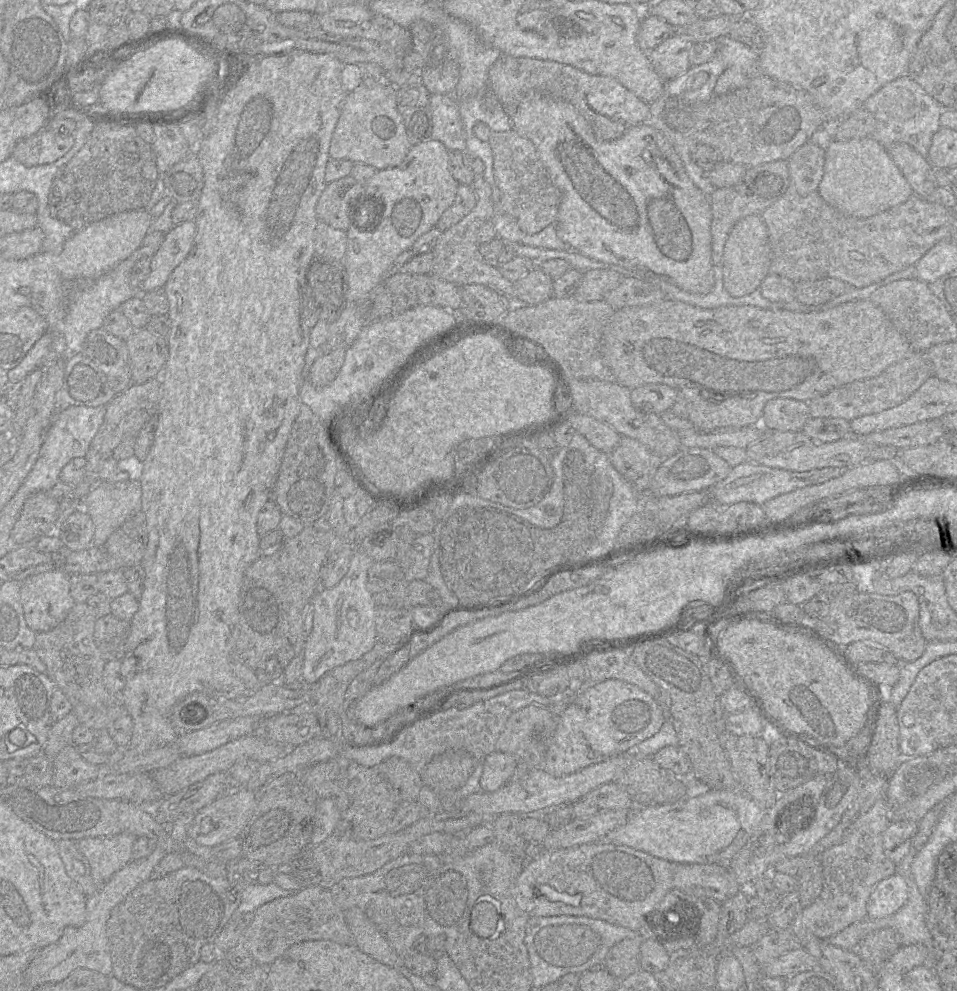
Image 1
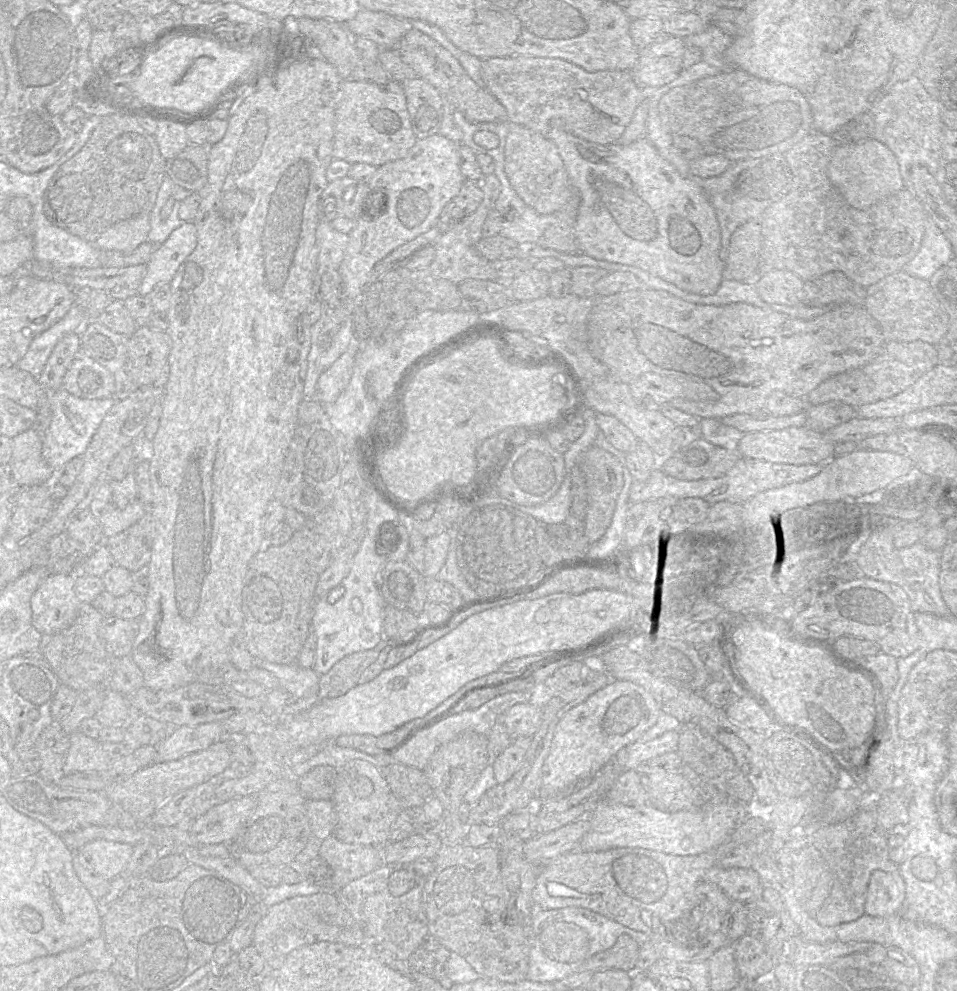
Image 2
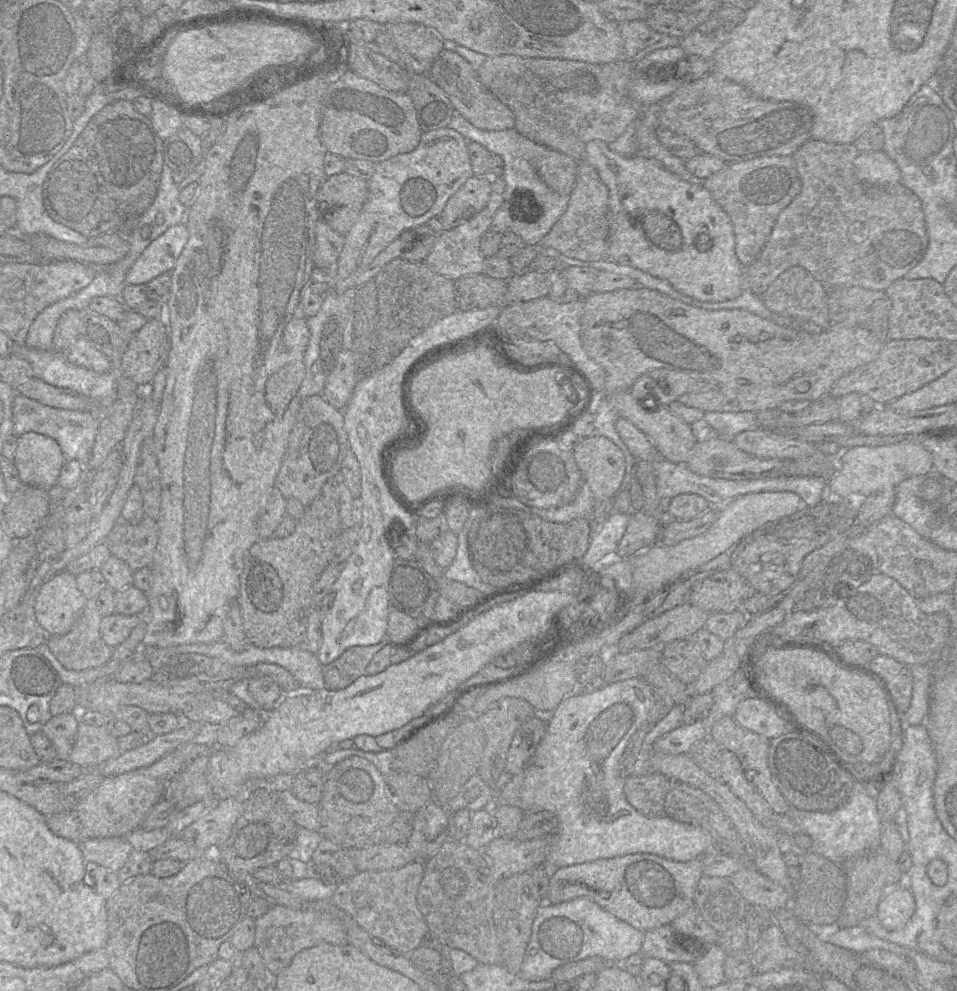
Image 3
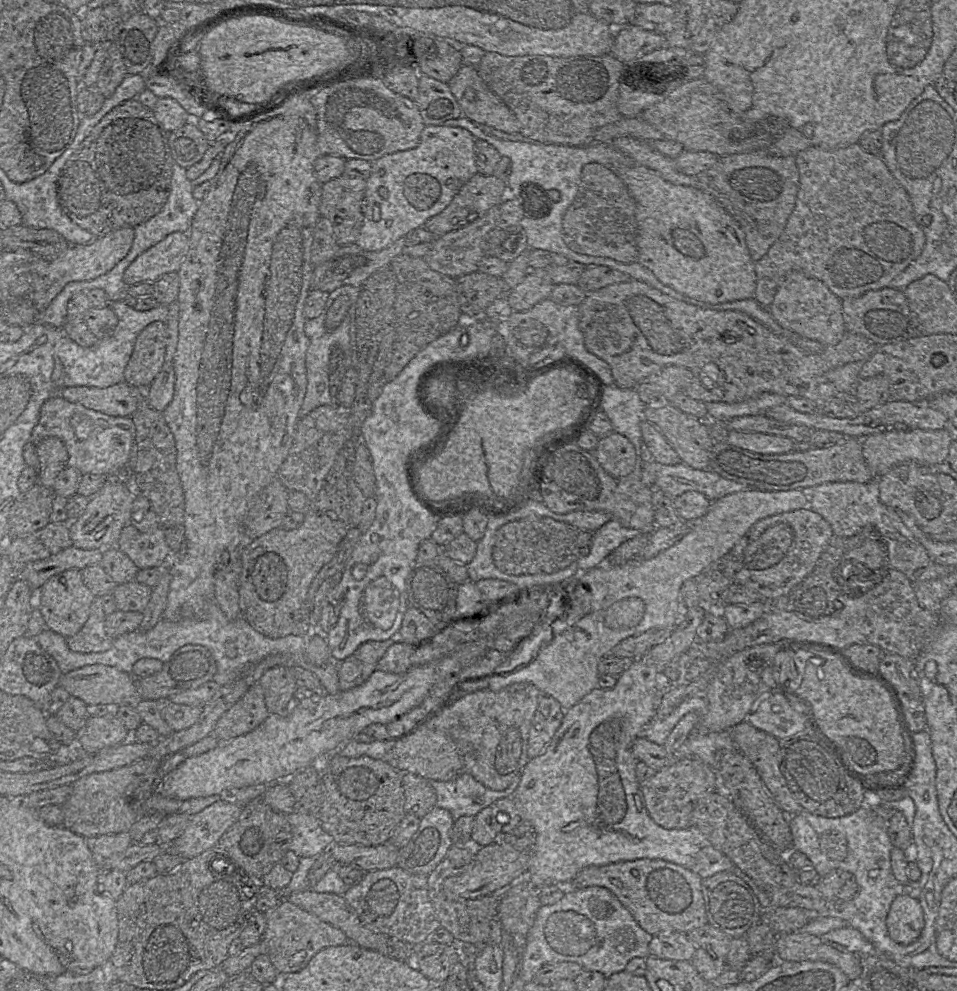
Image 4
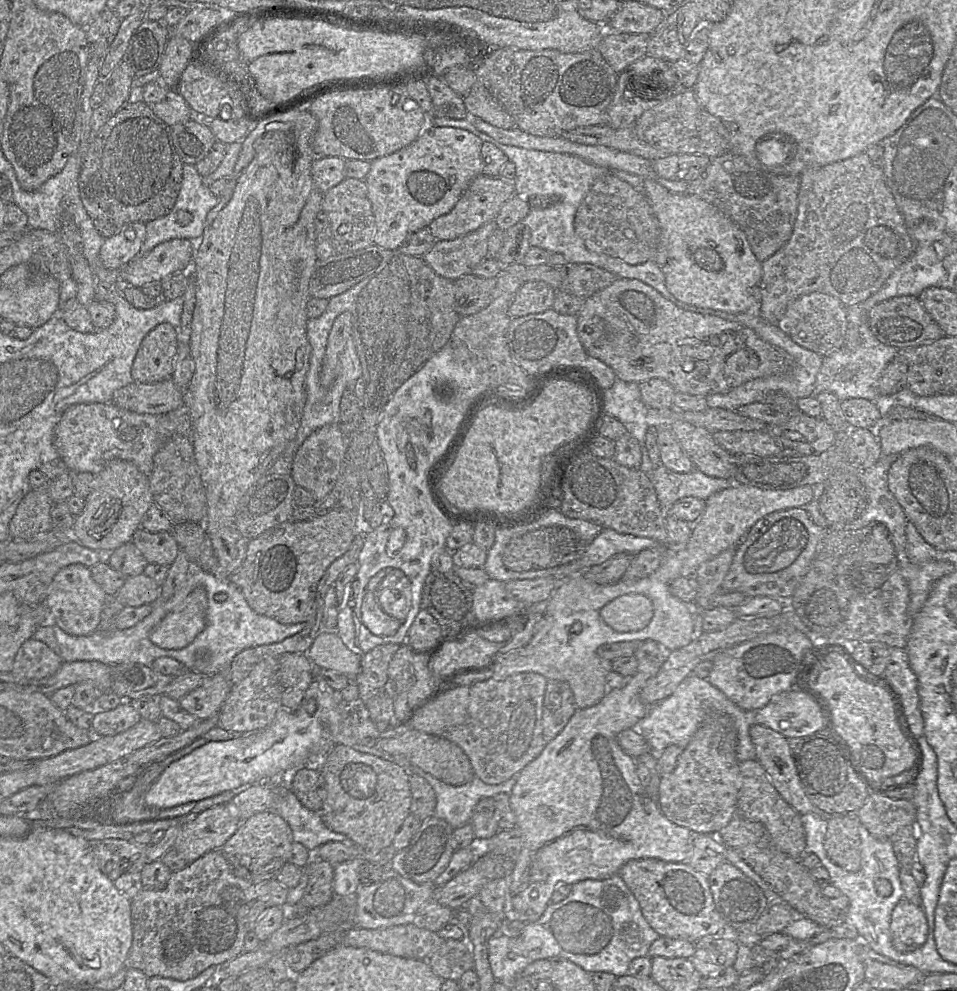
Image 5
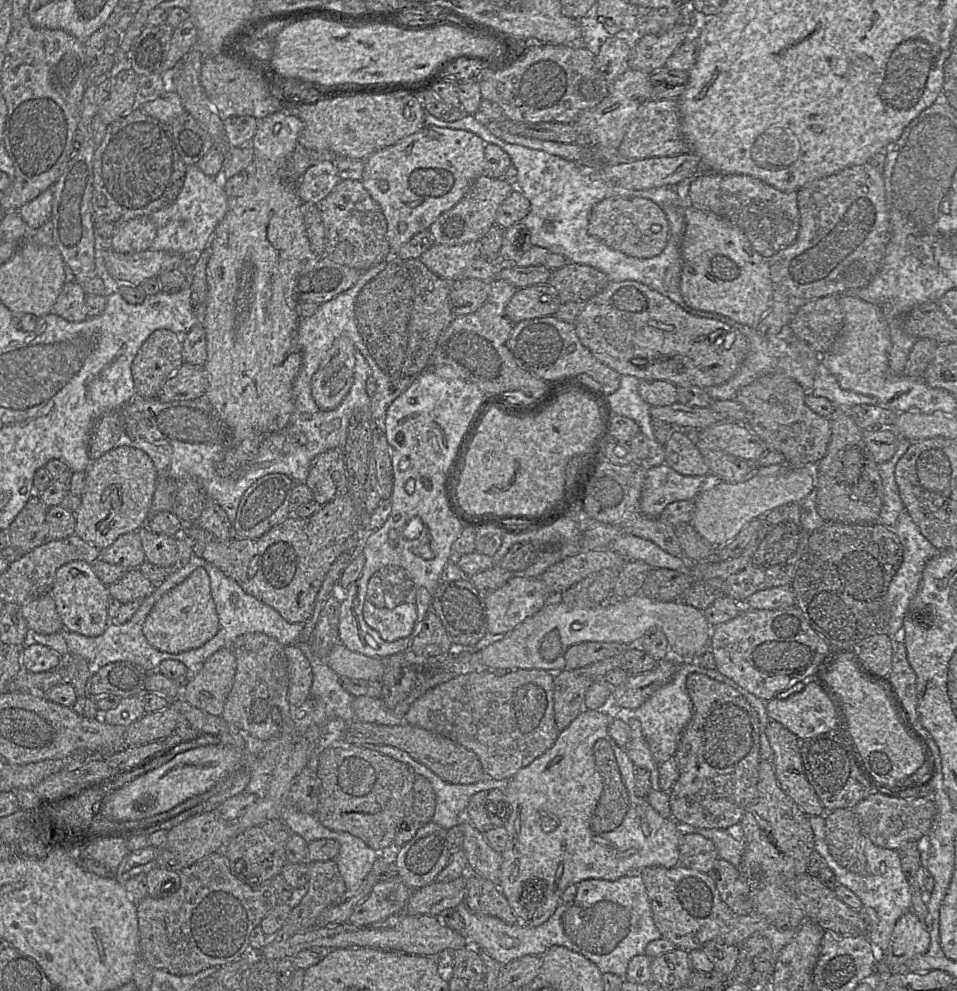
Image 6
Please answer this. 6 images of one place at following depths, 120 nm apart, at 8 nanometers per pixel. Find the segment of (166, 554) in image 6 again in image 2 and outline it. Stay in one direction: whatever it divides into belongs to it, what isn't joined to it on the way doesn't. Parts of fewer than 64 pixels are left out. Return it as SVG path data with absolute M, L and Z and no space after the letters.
M146 509L140 520L104 541L115 560L115 565L134 572L149 563L154 536L154 519Z

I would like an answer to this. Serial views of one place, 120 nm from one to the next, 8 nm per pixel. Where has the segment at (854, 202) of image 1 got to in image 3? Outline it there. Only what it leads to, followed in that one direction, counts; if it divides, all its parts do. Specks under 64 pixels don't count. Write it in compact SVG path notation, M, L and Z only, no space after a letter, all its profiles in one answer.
M883 150L860 153L854 161L855 174L868 185L888 186L901 181L901 171Z

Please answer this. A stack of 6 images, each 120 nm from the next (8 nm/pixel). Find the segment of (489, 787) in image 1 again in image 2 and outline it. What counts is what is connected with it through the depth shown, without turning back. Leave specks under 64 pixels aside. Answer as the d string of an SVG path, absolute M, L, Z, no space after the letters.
M519 737L493 762L497 784L508 781L519 769L532 742L532 737Z

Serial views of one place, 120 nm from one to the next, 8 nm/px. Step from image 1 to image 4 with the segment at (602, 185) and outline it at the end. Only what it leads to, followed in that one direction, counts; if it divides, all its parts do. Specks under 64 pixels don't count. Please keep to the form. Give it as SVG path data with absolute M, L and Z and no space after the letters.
M634 165L623 172L615 172L626 185L630 195L636 204L636 222L637 222L637 262L649 269L655 277L664 285L667 285L677 292L695 300L709 303L722 304L738 300L751 299L755 297L756 274L755 262L752 260L746 246L745 234L738 222L709 194L702 190L683 185L675 185L664 178L657 172L640 165Z

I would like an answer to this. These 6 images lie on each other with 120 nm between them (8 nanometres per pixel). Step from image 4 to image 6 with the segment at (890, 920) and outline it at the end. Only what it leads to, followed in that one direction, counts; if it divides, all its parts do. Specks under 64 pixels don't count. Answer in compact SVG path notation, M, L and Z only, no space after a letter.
M911 910L903 914L895 924L889 946L882 960L893 973L907 973L903 964L927 952L930 946L930 934L926 924Z

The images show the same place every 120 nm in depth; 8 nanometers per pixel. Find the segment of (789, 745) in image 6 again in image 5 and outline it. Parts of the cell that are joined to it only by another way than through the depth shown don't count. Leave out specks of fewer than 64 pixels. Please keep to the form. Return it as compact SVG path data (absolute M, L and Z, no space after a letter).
M760 724L751 725L749 734L755 747L756 760L763 766L773 787L781 797L801 814L814 812L821 816L821 811L811 803L805 794L791 755L788 738Z

